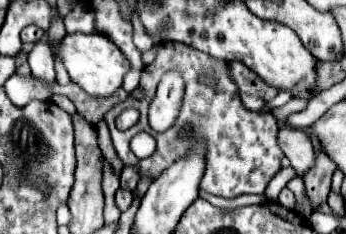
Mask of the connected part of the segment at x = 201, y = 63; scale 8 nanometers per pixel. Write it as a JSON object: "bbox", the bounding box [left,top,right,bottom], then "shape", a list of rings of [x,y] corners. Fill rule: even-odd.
{"bbox":[103,41,283,199],"shape":[[[171,41],[159,43],[153,49],[155,49],[157,57],[141,73],[141,83],[137,87],[143,93],[143,99],[135,99],[133,95],[129,95],[123,103],[117,103],[103,117],[109,131],[111,131],[111,141],[113,141],[113,147],[117,151],[117,157],[127,167],[137,165],[141,177],[149,177],[155,181],[171,163],[175,163],[177,159],[181,159],[185,155],[185,151],[189,149],[193,139],[203,139],[207,143],[207,153],[205,153],[207,165],[205,165],[205,175],[201,179],[199,189],[203,189],[211,195],[227,197],[227,199],[243,195],[243,193],[259,193],[261,195],[265,191],[267,183],[271,181],[271,177],[281,169],[283,151],[277,143],[277,133],[279,133],[277,119],[271,113],[251,113],[249,109],[245,109],[245,105],[241,103],[241,97],[239,97],[239,89],[231,77],[231,69],[229,69],[227,61],[215,59],[215,57],[201,53],[197,49],[191,49],[183,43],[171,43]],[[167,69],[179,69],[185,77],[183,111],[179,113],[179,117],[171,129],[167,129],[163,133],[155,133],[147,123],[147,107],[155,95],[155,89],[159,85],[161,75]],[[205,69],[217,73],[215,87],[207,87],[207,85],[197,81],[197,73],[205,71]],[[125,107],[137,107],[141,117],[139,117],[137,125],[133,125],[131,129],[119,131],[115,127],[115,115],[119,115]],[[187,127],[189,127],[189,135],[183,133]],[[139,131],[147,131],[157,139],[157,151],[147,159],[137,159],[129,149],[131,137],[137,135]]]}

